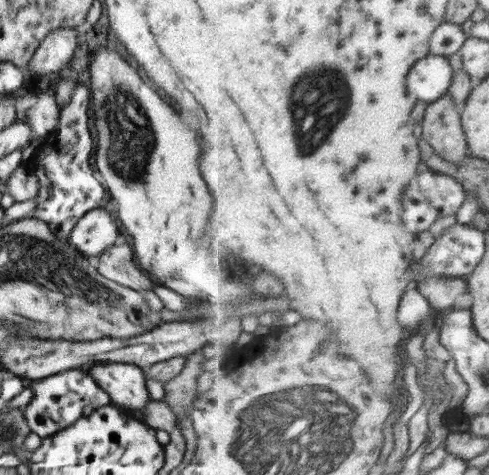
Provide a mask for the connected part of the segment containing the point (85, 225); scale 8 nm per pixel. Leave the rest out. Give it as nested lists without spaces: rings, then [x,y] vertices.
[[[95,208],[81,216],[67,242],[85,258],[97,256],[114,244],[119,235],[117,229],[117,221],[111,220],[104,208]]]

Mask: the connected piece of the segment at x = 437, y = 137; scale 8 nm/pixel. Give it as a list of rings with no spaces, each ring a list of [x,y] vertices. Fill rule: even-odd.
[[[447,94],[429,104],[424,115],[422,138],[435,148],[439,156],[454,164],[463,164],[471,153],[462,128],[460,107],[452,96]]]

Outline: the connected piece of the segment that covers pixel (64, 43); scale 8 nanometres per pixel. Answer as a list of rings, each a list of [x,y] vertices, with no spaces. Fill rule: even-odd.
[[[57,28],[48,32],[33,50],[27,69],[30,74],[49,75],[65,68],[81,40],[79,28]]]

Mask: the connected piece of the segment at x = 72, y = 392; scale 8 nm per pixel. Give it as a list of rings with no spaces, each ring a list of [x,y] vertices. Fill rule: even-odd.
[[[81,368],[61,371],[58,374],[36,379],[29,383],[32,391],[31,400],[23,408],[23,417],[33,434],[41,439],[49,437],[66,426],[72,425],[79,417],[81,410],[90,404],[92,408],[110,404],[110,398]]]

